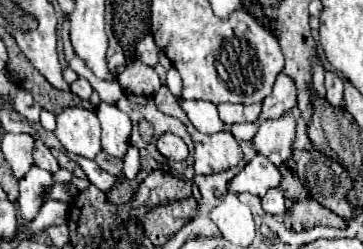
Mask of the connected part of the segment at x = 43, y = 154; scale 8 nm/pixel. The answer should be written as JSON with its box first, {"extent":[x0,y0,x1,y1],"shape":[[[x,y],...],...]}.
{"extent":[34,143,60,173],"shape":[[[36,143],[34,145],[34,165],[50,171],[50,173],[56,173],[60,167],[58,167],[58,161],[54,159],[54,155],[48,151],[48,147],[44,143]]]}

